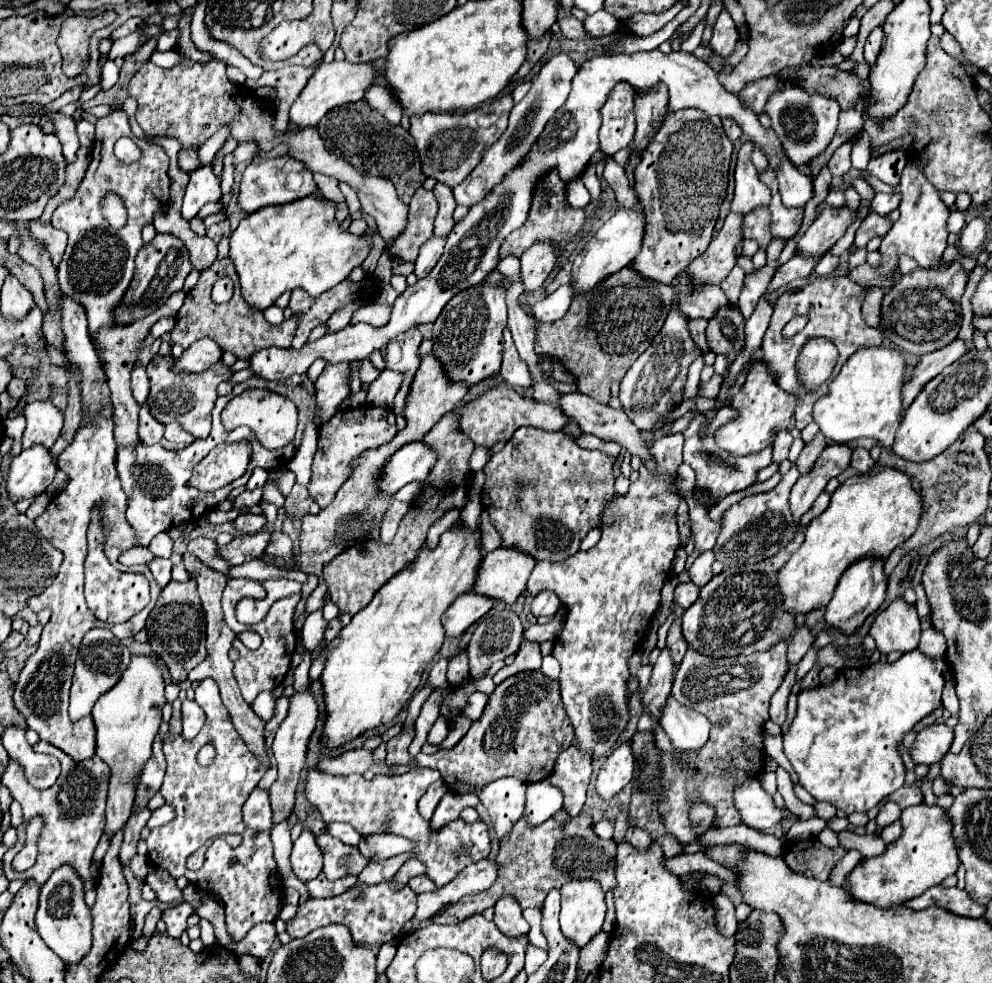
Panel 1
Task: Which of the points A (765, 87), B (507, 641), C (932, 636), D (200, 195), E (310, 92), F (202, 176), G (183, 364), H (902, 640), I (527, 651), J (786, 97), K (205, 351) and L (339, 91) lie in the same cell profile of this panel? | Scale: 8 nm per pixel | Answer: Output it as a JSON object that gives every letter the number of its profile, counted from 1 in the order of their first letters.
{"A":1,"B":2,"C":3,"D":4,"E":5,"F":4,"G":6,"H":7,"I":8,"J":9,"K":6,"L":5}

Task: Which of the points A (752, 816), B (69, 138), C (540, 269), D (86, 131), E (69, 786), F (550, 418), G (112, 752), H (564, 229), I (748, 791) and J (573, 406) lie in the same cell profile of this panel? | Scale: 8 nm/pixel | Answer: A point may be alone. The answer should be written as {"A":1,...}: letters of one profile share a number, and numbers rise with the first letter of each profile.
{"A":1,"B":2,"C":3,"D":4,"E":5,"F":6,"G":7,"H":8,"I":1,"J":9}

